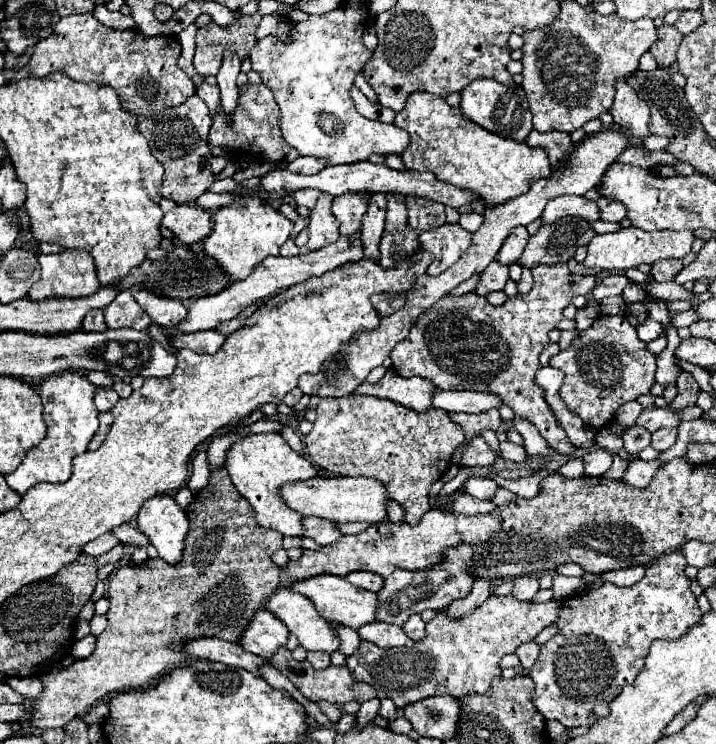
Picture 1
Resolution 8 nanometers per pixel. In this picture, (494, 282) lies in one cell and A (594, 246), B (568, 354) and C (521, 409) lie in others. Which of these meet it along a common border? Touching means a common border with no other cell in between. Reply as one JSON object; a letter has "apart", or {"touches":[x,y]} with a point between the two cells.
{"A":"apart","B":"apart","C":{"touches":[479,294]}}

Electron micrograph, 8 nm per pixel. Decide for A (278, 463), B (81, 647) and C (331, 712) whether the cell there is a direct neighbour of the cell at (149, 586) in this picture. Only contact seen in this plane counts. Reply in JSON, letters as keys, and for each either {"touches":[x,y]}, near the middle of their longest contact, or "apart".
{"A":{"touches":[249,505]},"B":{"touches":[94,647]},"C":"apart"}

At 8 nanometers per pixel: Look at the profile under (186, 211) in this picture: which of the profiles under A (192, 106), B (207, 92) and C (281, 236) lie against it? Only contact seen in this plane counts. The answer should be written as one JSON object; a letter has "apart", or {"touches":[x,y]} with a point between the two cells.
{"A":{"touches":[186,203]},"B":"apart","C":{"touches":[210,232]}}

